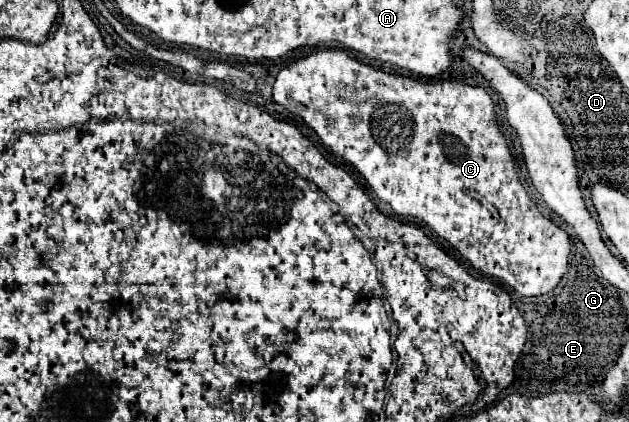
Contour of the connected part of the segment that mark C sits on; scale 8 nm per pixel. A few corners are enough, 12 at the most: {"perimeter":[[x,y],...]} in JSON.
{"perimeter":[[325,49],[272,95],[397,215],[523,297],[569,235],[483,87]]}

